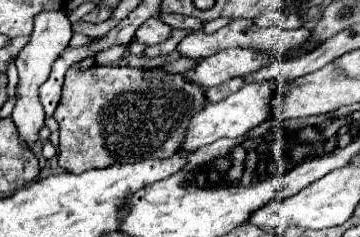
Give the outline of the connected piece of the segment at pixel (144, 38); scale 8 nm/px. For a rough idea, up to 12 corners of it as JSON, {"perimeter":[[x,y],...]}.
{"perimeter":[[153,16],[137,28],[135,40],[145,46],[165,42],[171,26]]}

